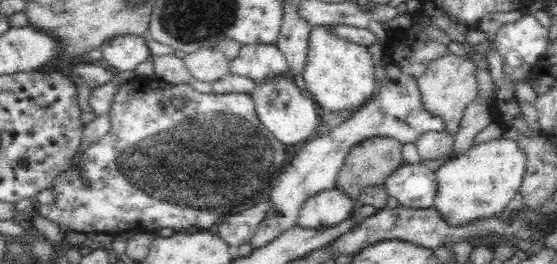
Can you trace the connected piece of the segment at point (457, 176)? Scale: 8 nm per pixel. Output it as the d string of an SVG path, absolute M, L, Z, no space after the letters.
M502 136L490 142L473 145L468 151L458 154L454 159L435 164L437 191L433 207L450 225L468 225L481 219L502 216L507 213L508 202L519 191L524 178L526 160L528 160L526 155L518 148L516 142Z

